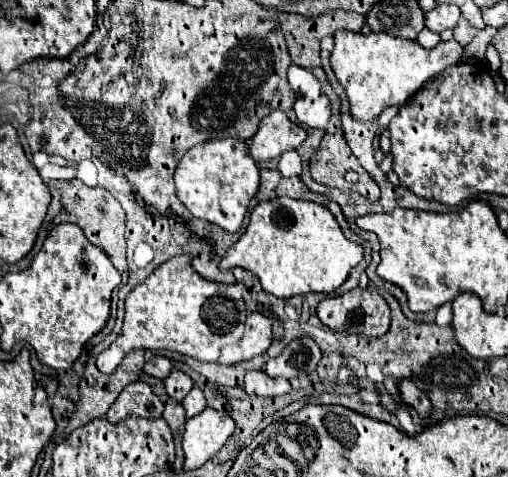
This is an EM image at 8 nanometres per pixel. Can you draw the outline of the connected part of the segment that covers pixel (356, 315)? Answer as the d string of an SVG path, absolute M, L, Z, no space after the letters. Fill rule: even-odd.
M354 288L342 296L324 298L316 314L324 326L328 326L334 332L352 332L352 334L364 334L364 336L384 336L390 328L390 308L386 300L374 290L374 288Z

